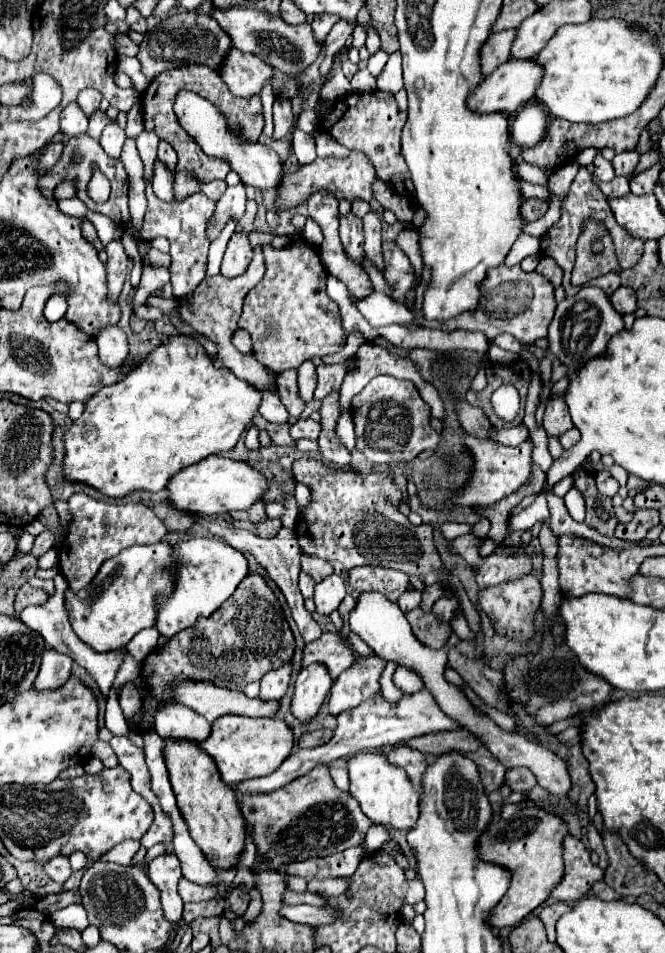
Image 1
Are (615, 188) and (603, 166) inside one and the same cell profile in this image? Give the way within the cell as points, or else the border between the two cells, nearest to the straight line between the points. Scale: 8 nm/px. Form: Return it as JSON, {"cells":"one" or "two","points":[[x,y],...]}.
{"cells":"two","points":[[596,178],[600,179],[603,183],[606,183],[610,182],[610,180],[613,180],[615,177]]}

